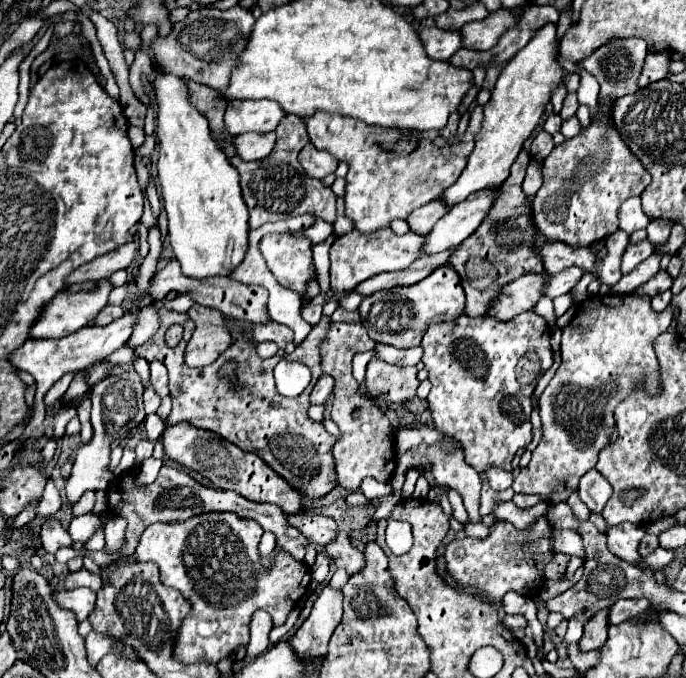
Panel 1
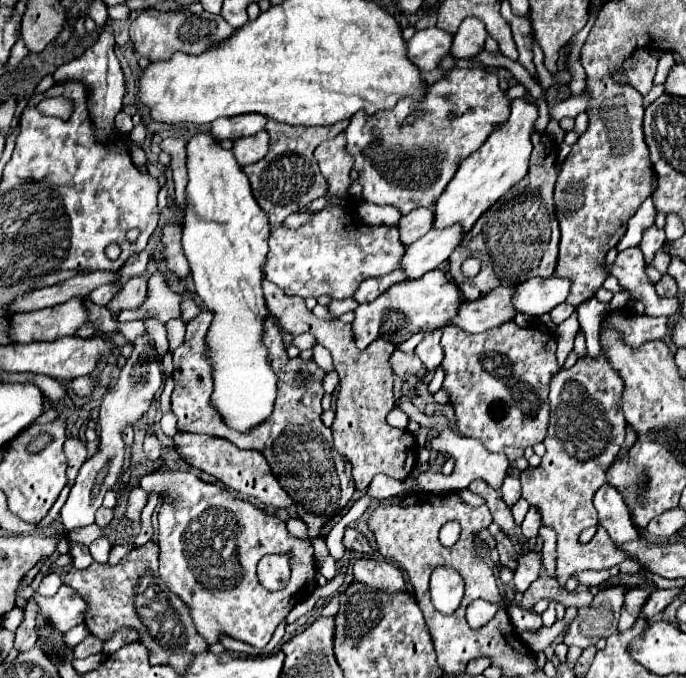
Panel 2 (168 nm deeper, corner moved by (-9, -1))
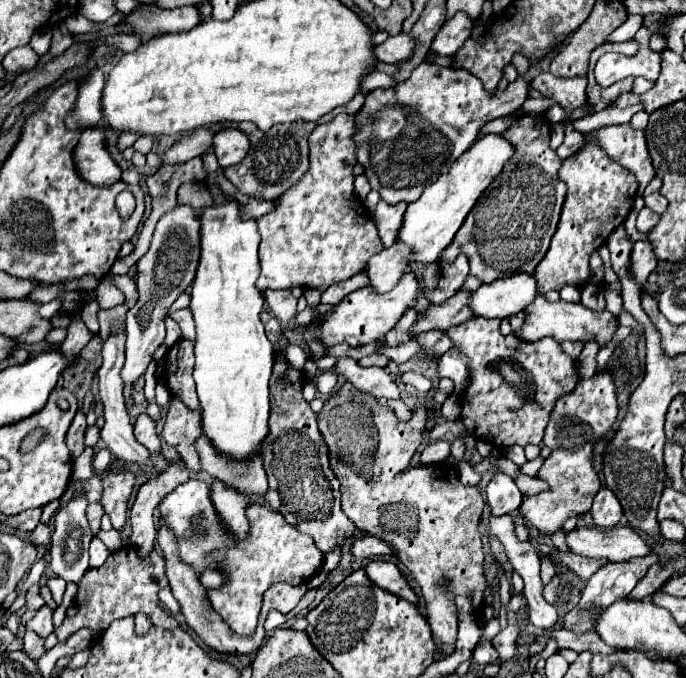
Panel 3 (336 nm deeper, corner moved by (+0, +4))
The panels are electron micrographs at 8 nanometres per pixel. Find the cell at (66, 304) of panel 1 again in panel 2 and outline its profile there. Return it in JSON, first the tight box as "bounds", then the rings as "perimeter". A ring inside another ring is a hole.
{"bounds":[11,298,89,344],"perimeter":[[[71,298],[63,304],[37,310],[37,312],[23,312],[11,316],[11,336],[15,342],[27,344],[27,342],[39,342],[39,340],[57,340],[69,334],[75,334],[83,324],[89,320],[89,310],[85,310],[85,304],[81,298]]]}

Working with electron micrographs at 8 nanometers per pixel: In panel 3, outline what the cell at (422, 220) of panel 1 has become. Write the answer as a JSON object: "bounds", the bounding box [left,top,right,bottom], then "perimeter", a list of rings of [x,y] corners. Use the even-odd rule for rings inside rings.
{"bounds":[372,199,406,247],"perimeter":[[[382,199],[378,201],[376,209],[372,211],[372,219],[378,227],[378,235],[380,235],[384,247],[390,247],[390,245],[396,243],[396,235],[398,235],[398,229],[402,225],[404,211],[406,211],[404,201],[400,201],[398,205],[388,205]]]}

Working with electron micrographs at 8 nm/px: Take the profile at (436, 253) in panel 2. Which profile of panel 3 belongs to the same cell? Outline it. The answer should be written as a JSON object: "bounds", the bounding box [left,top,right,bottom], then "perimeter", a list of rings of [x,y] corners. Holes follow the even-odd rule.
{"bounds":[364,243,410,293],"perimeter":[[[396,243],[380,251],[378,255],[370,257],[370,263],[364,269],[364,273],[370,279],[370,287],[376,293],[390,291],[400,281],[404,271],[408,269],[410,265],[408,257],[410,257],[410,249],[402,243]]]}

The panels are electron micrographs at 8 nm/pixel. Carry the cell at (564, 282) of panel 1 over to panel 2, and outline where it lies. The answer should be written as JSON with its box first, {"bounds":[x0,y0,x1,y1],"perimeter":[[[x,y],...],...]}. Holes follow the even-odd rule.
{"bounds":[513,276,571,316],"perimeter":[[[551,276],[551,278],[529,278],[515,290],[513,304],[517,312],[527,312],[529,316],[541,316],[551,312],[555,306],[567,300],[571,290],[571,280]]]}

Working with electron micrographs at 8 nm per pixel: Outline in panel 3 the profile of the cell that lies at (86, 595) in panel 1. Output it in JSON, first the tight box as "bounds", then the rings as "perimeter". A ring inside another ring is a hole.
{"bounds":[28,607,54,637],"perimeter":[[[42,607],[40,611],[38,611],[38,615],[32,619],[32,621],[28,621],[28,627],[32,629],[32,631],[36,631],[40,637],[48,637],[50,635],[50,631],[54,631],[54,625],[52,625],[52,609],[50,607]]]}

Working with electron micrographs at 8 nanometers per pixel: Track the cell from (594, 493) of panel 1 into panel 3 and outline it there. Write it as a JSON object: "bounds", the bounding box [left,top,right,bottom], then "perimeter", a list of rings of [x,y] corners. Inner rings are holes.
{"bounds":[592,487,622,529],"perimeter":[[[600,487],[600,491],[594,497],[594,505],[592,505],[592,519],[594,519],[596,527],[612,529],[618,525],[620,517],[622,517],[620,501],[614,497],[614,493],[610,489]]]}

